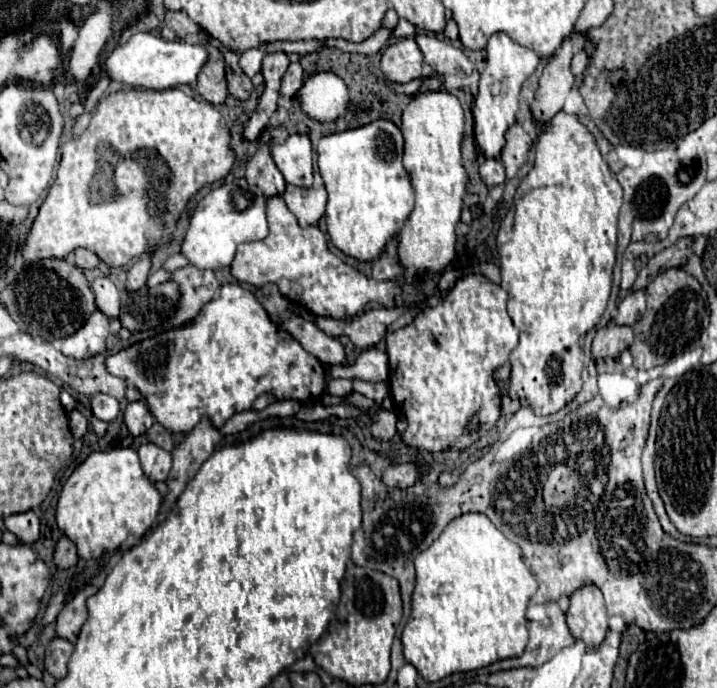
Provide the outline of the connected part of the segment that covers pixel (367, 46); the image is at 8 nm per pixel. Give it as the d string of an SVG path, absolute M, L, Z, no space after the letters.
M378 29L372 37L368 37L362 43L351 43L342 39L327 39L323 43L326 47L336 47L342 51L350 51L350 53L364 53L364 55L374 55L378 53L386 41L390 39L390 29Z

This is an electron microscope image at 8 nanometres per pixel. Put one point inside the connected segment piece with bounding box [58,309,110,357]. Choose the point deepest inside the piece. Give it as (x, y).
(91, 338)

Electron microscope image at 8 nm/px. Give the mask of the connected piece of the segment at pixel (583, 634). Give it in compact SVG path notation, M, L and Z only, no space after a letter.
M588 583L570 595L570 609L566 621L576 639L582 639L588 647L596 647L604 641L608 631L608 615L600 589Z

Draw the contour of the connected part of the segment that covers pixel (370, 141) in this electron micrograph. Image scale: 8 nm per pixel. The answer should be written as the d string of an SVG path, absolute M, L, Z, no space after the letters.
M384 119L372 121L358 129L346 129L340 133L324 135L316 147L318 169L328 191L326 225L330 239L340 251L356 257L358 261L374 261L380 255L384 241L388 241L392 233L400 233L400 229L404 227L404 217L408 217L408 213L412 211L414 189L402 165L402 147L404 141L400 129L392 121Z

